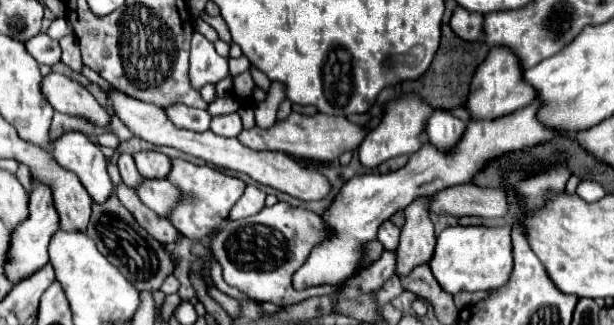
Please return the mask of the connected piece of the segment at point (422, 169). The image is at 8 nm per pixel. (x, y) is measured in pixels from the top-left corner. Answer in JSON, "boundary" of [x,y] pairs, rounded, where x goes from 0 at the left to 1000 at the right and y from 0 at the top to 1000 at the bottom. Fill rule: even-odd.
{"boundary":[[[871,308],[868,320],[862,320],[858,332],[849,332],[842,345],[832,345],[826,357],[806,363],[806,369],[767,369],[754,406],[754,425],[748,431],[748,443],[741,455],[735,455],[731,468],[721,468],[715,455],[708,455],[702,437],[692,437],[663,498],[660,517],[647,523],[647,529],[634,529],[634,535],[591,535],[591,542],[578,542],[572,560],[565,560],[555,591],[546,603],[546,615],[539,622],[536,646],[529,652],[529,683],[533,695],[542,708],[542,726],[536,738],[529,738],[520,763],[513,763],[513,775],[507,775],[507,788],[500,794],[500,806],[480,837],[477,849],[477,880],[480,886],[507,886],[507,880],[520,880],[520,874],[549,874],[565,862],[578,831],[581,812],[588,806],[588,757],[598,751],[601,738],[614,732],[614,708],[617,695],[634,677],[643,652],[660,646],[663,628],[669,628],[673,615],[679,615],[682,603],[702,603],[728,572],[741,572],[741,566],[761,566],[770,554],[770,542],[777,529],[783,529],[800,492],[829,474],[829,468],[845,468],[845,462],[858,462],[868,443],[884,443],[884,431],[901,431],[904,418],[917,418],[917,406],[910,412],[904,394],[888,388],[878,363],[878,308]]]}

